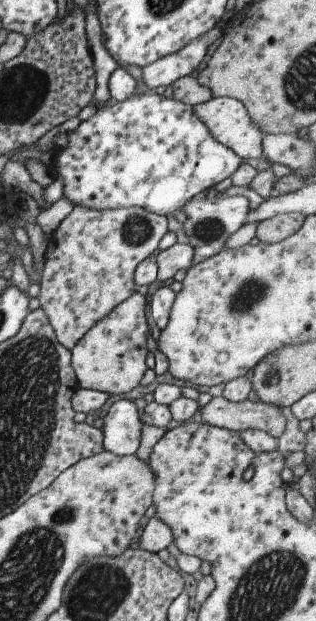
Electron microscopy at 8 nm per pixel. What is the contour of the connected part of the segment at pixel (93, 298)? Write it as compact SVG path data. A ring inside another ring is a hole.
M75 205L52 232L44 252L36 304L44 311L57 342L71 350L96 320L133 291L135 267L158 247L168 218L141 207L92 209Z

